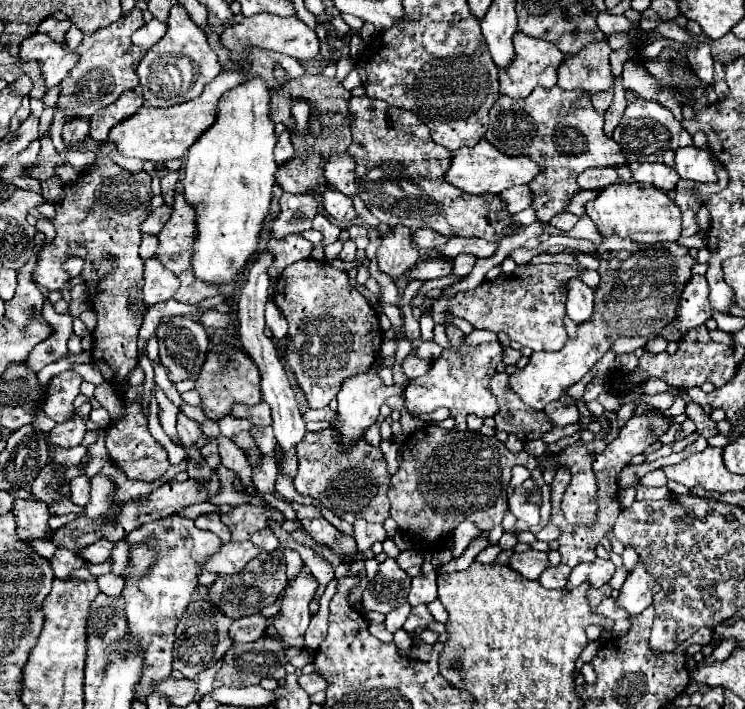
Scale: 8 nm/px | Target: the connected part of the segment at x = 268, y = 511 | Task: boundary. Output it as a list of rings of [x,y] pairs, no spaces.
[[[244,504],[244,506],[236,506],[230,512],[222,514],[222,522],[230,528],[232,532],[232,540],[250,540],[250,536],[256,530],[262,530],[270,524],[270,520],[274,522],[284,522],[284,514],[270,506],[252,506],[252,504]]]

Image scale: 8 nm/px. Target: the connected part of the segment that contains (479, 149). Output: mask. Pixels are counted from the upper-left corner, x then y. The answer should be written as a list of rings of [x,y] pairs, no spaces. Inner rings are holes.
[[[482,138],[472,148],[460,148],[460,150],[452,152],[452,164],[446,172],[446,182],[464,192],[470,192],[470,194],[484,194],[484,192],[502,194],[504,190],[508,190],[512,186],[528,184],[538,172],[540,172],[540,168],[526,156],[510,158],[510,156],[498,152],[490,142],[486,142]]]

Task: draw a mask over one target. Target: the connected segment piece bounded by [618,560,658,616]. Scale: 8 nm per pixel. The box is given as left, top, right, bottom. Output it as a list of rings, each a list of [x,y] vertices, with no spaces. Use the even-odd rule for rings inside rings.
[[[640,560],[638,566],[628,574],[618,596],[618,604],[630,616],[636,616],[652,604],[652,596],[656,592],[658,592],[658,582],[646,572],[646,564],[642,564]]]

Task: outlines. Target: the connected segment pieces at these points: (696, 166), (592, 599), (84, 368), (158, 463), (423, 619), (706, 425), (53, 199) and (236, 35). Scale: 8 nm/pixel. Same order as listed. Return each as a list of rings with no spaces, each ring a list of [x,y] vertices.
[[[694,146],[688,148],[678,148],[676,150],[676,172],[680,178],[688,178],[694,182],[716,182],[716,160],[712,152],[708,150],[698,150]]]
[[[602,586],[602,588],[598,588],[598,590],[596,590],[596,588],[590,588],[590,590],[588,590],[588,602],[590,602],[590,606],[596,608],[608,594],[610,594],[610,588],[608,588],[608,586]]]
[[[80,364],[80,366],[74,366],[72,370],[76,370],[78,374],[82,374],[84,380],[88,380],[88,382],[92,382],[92,384],[96,384],[96,386],[106,382],[104,376],[100,376],[102,372],[98,372],[98,368],[94,368],[94,364]]]
[[[118,384],[122,390],[124,390],[124,406],[126,406],[126,418],[124,420],[116,420],[116,422],[112,422],[110,424],[110,428],[108,428],[108,436],[106,436],[106,448],[108,448],[108,452],[110,452],[110,458],[118,464],[118,468],[122,468],[124,472],[126,472],[126,476],[128,478],[136,478],[136,480],[146,480],[146,482],[152,482],[152,480],[158,480],[160,476],[164,476],[166,474],[166,470],[168,470],[168,456],[166,456],[166,450],[152,438],[152,434],[148,432],[148,420],[144,418],[144,414],[142,414],[142,408],[140,408],[140,404],[138,404],[138,396],[142,394],[142,386],[122,386],[122,384]]]
[[[418,604],[418,606],[412,608],[412,612],[410,612],[410,616],[408,616],[406,624],[404,624],[404,630],[406,630],[408,634],[412,634],[412,632],[414,632],[416,628],[420,628],[420,626],[426,628],[430,620],[432,620],[432,616],[430,616],[428,608],[426,608],[424,604]]]
[[[694,402],[688,404],[684,412],[688,414],[688,418],[692,418],[696,422],[696,428],[702,432],[704,438],[712,438],[712,436],[718,434],[718,424],[698,404],[694,404]]]
[[[58,176],[52,178],[52,180],[42,182],[42,196],[46,198],[46,202],[56,206],[56,204],[60,204],[64,200],[64,194],[66,194],[66,190],[64,190],[64,184],[62,184],[62,180]]]
[[[256,14],[256,16],[244,18],[240,24],[234,24],[232,28],[226,28],[222,32],[222,44],[232,52],[234,62],[242,60],[250,46],[258,46],[258,48],[264,48],[264,50],[274,50],[274,52],[280,52],[280,54],[288,54],[288,56],[294,56],[300,62],[312,60],[320,54],[320,44],[318,44],[316,32],[310,30],[296,16],[282,18],[282,16],[274,16],[274,14]]]

